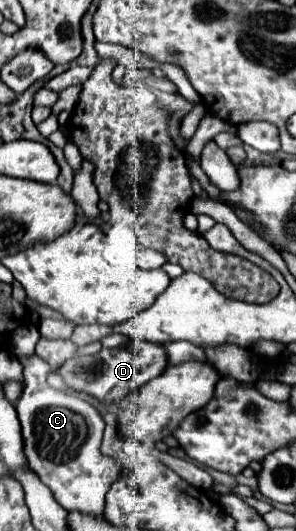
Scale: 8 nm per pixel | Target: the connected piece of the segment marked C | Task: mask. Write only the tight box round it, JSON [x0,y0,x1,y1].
[16,355,118,515]

